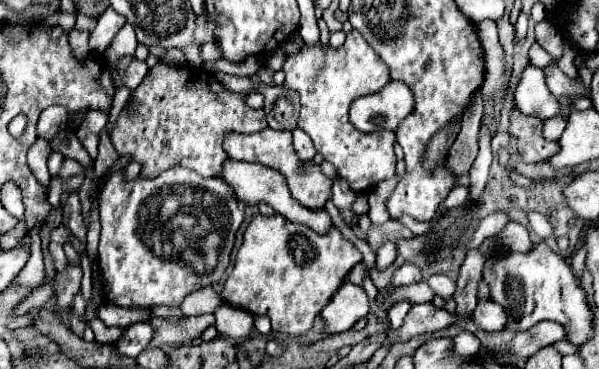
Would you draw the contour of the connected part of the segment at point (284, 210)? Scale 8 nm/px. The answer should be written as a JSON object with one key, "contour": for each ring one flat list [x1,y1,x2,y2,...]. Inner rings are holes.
{"contour":[[227,159,227,161,223,163,223,169,221,169,219,177,233,187,235,195,237,195,241,201,245,201,245,205,267,203,267,205,271,205,273,209,277,209,283,217,287,217,289,221,293,221,293,223,305,223,307,227,315,229,315,231,321,233,321,235,327,233,327,229,331,227,331,217,329,217,329,213,327,213,325,209,313,211,313,209,307,209,307,207,299,205,297,201,293,201,293,197,291,197,291,193,289,193,289,189,287,189,287,183,283,181,283,175,275,173,275,169,267,169,267,167,259,165,259,163,241,163,241,161,231,161,231,159]]}

